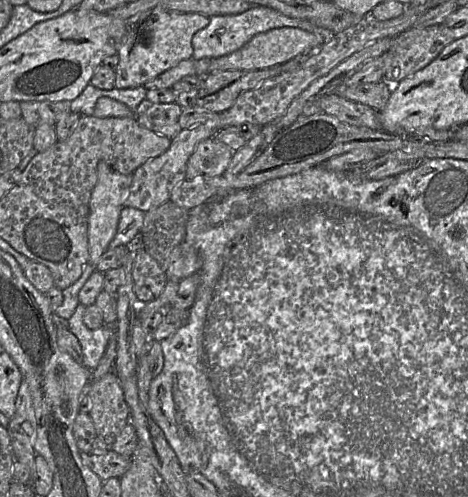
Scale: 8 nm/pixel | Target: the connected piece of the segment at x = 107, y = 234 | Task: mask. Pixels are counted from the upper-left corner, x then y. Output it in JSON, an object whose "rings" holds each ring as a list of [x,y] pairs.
{"rings":[[[105,161],[98,163],[98,178],[89,202],[89,263],[92,266],[95,266],[109,249],[110,242],[117,232],[120,214],[125,207],[124,203],[128,197],[132,180],[132,174],[121,174]]]}

